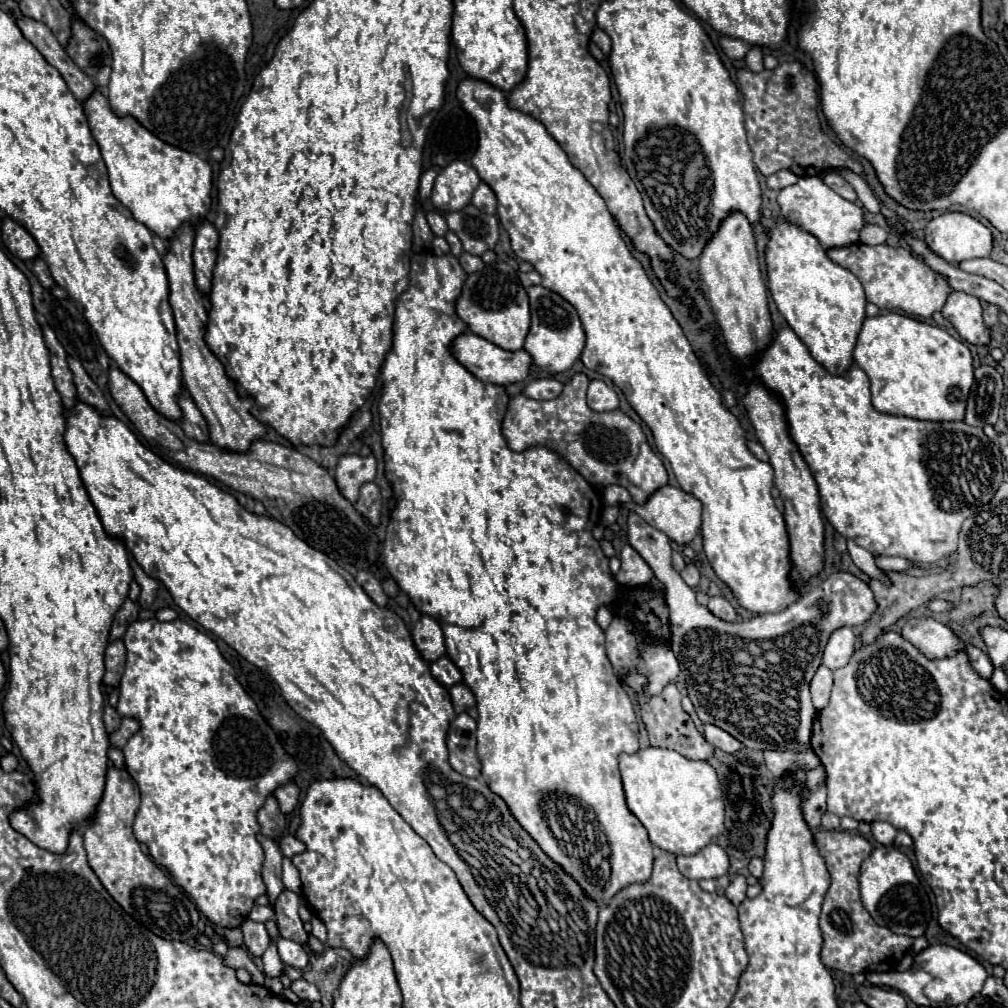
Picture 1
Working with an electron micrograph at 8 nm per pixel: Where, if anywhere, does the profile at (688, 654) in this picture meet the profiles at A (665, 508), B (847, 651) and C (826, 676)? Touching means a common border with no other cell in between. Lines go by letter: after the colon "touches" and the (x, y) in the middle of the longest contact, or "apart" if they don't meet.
A: touches (651, 525)
B: touches (830, 635)
C: touches (809, 689)

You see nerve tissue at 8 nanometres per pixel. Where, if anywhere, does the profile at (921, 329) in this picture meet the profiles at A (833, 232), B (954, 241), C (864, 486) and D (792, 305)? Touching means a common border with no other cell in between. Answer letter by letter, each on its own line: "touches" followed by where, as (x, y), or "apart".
A: apart
B: apart
C: touches (894, 414)
D: touches (856, 341)

